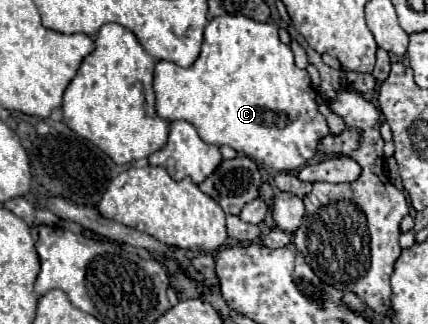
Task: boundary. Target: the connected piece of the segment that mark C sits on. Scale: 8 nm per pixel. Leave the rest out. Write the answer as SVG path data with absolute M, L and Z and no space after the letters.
M217 16L213 18L207 26L205 26L205 34L203 34L203 46L201 46L201 54L199 58L187 66L187 68L181 68L173 62L165 62L165 60L159 60L155 64L155 70L153 70L153 90L155 90L155 110L157 110L157 116L163 118L163 120L187 120L189 124L193 124L197 128L197 134L207 142L207 144L215 144L215 146L231 146L233 150L237 150L237 154L245 154L249 156L251 160L255 162L261 162L277 172L293 172L293 170L299 170L303 168L315 154L317 154L317 142L329 134L329 128L327 128L327 122L325 118L317 112L317 104L315 104L315 90L311 86L311 80L309 80L309 74L307 70L299 70L293 62L293 52L289 46L285 46L279 36L277 36L277 26L275 24L261 24L261 22L255 22L247 16Z

